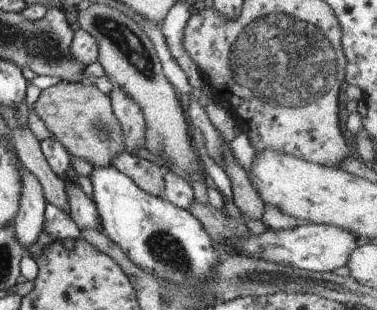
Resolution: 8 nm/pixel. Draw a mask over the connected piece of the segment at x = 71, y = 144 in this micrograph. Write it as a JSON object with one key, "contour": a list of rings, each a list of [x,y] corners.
{"contour":[[[93,80],[61,83],[42,90],[38,100],[34,103],[34,108],[53,136],[68,150],[68,153],[75,158],[89,162],[93,168],[111,168],[114,166],[113,158],[117,158],[121,152],[125,152],[123,128],[113,112],[110,96],[101,92]]]}

